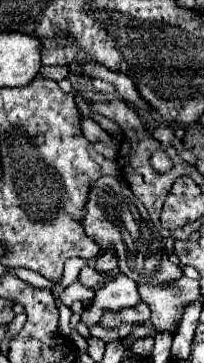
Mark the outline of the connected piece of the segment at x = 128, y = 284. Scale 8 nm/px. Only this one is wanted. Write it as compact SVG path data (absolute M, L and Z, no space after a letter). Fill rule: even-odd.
M118 273L112 279L108 279L102 287L96 289L92 307L82 313L82 323L88 327L96 325L102 317L102 309L116 311L116 309L138 305L138 301L140 301L140 295L138 295L136 283L130 281L128 277L122 277L122 273Z

